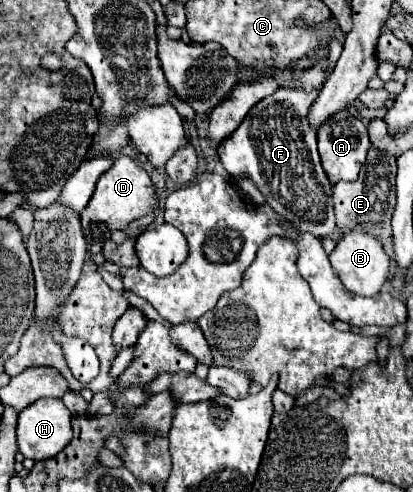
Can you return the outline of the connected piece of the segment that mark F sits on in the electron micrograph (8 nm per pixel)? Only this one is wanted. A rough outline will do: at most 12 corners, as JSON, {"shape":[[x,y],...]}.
{"shape":[[279,88],[217,154],[301,232],[335,230],[307,120],[319,90]]}

